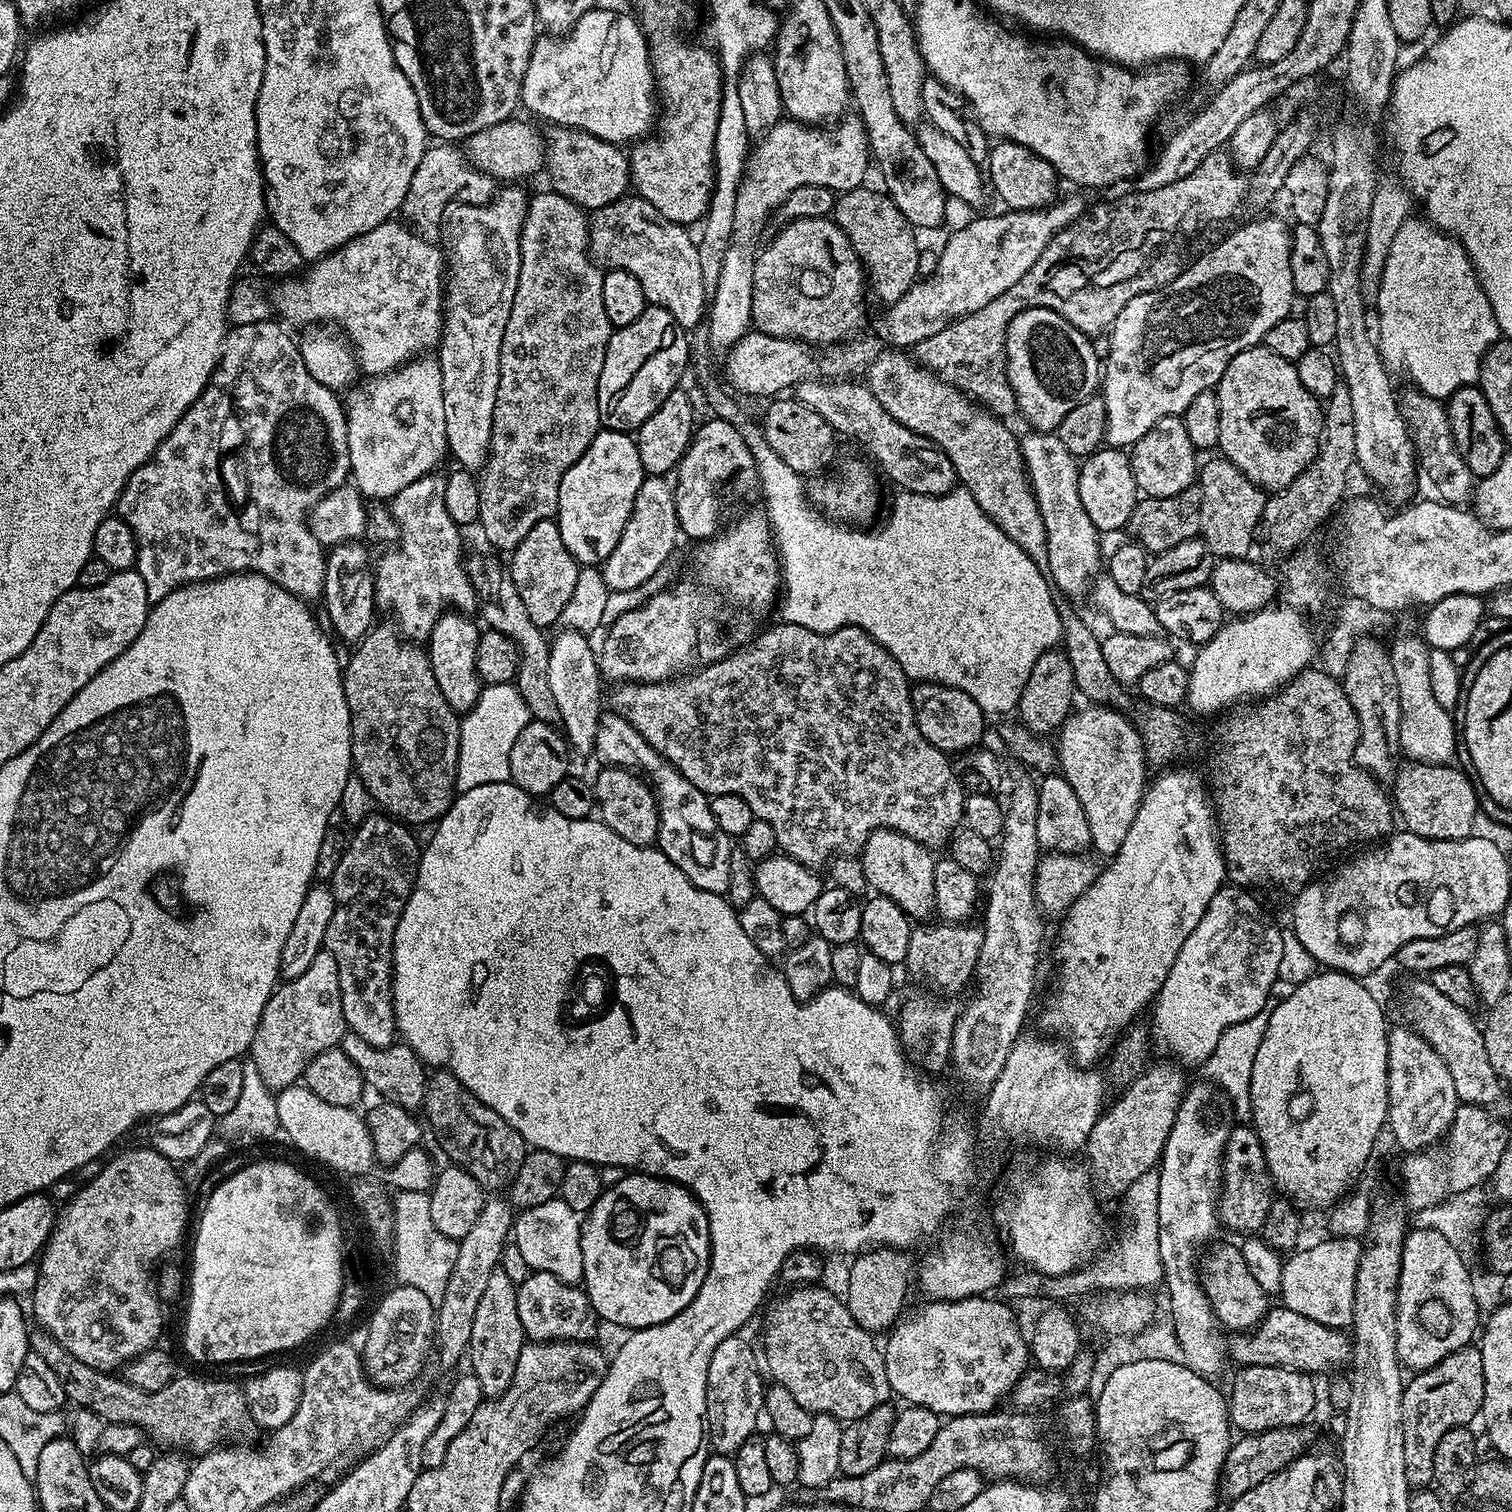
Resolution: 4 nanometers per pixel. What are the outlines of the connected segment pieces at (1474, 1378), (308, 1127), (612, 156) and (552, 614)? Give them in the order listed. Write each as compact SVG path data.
M1469 1346L1454 1350L1433 1368L1417 1371L1413 1380L1409 1379L1402 1394L1402 1430L1404 1431L1404 1457L1406 1458L1406 1478L1413 1489L1423 1489L1433 1483L1434 1450L1446 1430L1471 1425L1472 1419L1481 1415L1484 1406L1484 1375L1482 1374L1482 1354L1479 1347Z
M303 1084L281 1089L276 1096L276 1105L283 1135L286 1134L306 1155L346 1173L346 1176L369 1175L376 1166L373 1139L370 1138L368 1123L359 1111L323 1102Z
M545 123L542 128L544 137L544 168L548 172L551 191L562 194L562 198L570 198L579 208L595 210L602 206L610 206L620 200L629 191L628 158L625 149L619 144L611 144L602 138L594 138L594 134L586 134L577 128L564 128L561 124Z
M555 519L538 522L538 526L530 529L530 534L522 538L518 547L511 549L510 556L514 586L517 587L531 621L540 629L550 629L551 624L555 625L559 621L562 610L565 610L574 594L582 569L570 550L566 550L566 542L562 542L562 530L556 525Z

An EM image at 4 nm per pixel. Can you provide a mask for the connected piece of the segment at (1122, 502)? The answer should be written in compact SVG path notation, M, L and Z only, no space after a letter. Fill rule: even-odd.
M1101 446L1091 456L1083 457L1079 469L1078 495L1082 498L1087 517L1098 532L1106 534L1123 529L1138 503L1138 489L1129 453L1119 448Z

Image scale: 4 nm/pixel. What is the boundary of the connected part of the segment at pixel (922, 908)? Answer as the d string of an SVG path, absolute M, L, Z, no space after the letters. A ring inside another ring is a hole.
M889 828L872 832L859 853L862 870L866 870L866 882L873 893L890 898L913 921L924 922L933 915L934 866L933 853L914 838Z

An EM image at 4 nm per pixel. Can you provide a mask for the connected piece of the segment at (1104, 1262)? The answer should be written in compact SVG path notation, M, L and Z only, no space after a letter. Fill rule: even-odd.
M1153 1170L1142 1174L1138 1182L1128 1187L1123 1193L1124 1212L1128 1215L1128 1225L1124 1233L1116 1240L1113 1252L1101 1251L1091 1262L1079 1267L1075 1272L1061 1276L1043 1276L1041 1272L1029 1271L1028 1276L1006 1278L1000 1283L998 1292L1001 1297L1008 1296L1041 1296L1044 1302L1068 1302L1075 1296L1084 1296L1087 1292L1097 1290L1110 1292L1139 1292L1152 1290L1164 1279L1162 1254L1158 1254L1158 1178L1159 1171Z

